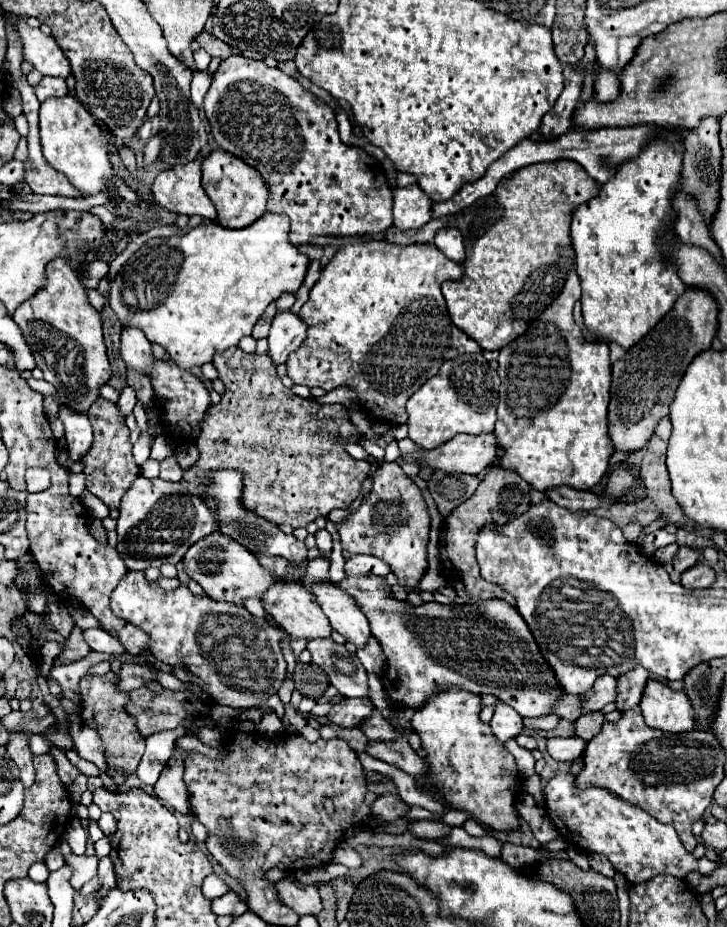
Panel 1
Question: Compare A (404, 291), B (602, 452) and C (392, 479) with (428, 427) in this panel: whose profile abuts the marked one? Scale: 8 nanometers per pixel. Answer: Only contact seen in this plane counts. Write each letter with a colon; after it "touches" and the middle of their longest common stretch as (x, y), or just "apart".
A: touches (432, 376)
B: touches (498, 399)
C: apart

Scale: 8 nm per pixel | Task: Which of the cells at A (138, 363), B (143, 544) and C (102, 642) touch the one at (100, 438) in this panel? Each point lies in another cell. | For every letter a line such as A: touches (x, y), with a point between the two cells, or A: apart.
A: apart
B: touches (127, 489)
C: apart

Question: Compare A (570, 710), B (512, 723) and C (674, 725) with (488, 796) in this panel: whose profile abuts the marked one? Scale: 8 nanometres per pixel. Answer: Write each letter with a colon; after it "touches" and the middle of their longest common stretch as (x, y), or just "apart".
A: apart
B: touches (495, 735)
C: apart

